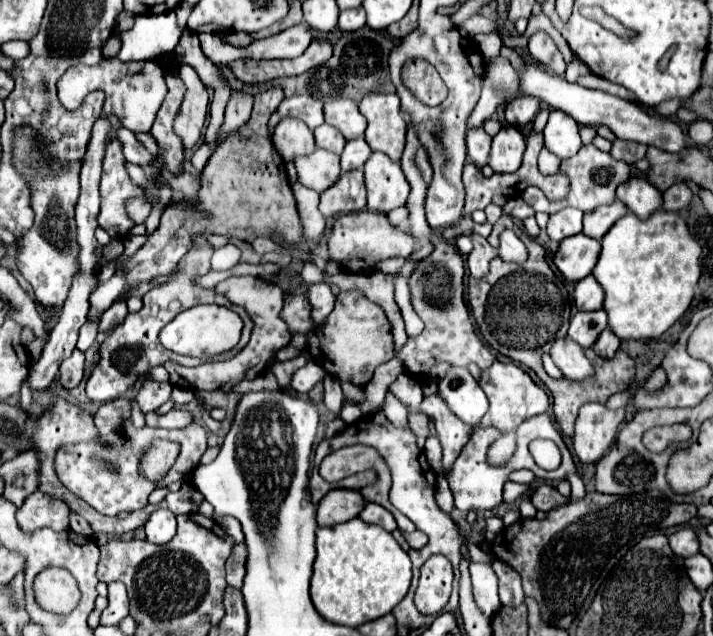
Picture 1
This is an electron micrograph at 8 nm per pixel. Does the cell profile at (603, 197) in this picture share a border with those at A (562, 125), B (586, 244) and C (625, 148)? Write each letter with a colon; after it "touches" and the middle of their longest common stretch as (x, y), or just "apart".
A: touches (574, 154)
B: apart
C: touches (619, 159)

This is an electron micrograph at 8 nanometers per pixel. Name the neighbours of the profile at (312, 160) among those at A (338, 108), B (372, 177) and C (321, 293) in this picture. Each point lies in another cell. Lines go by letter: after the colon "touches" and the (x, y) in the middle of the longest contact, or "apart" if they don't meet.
A: apart
B: apart
C: apart

